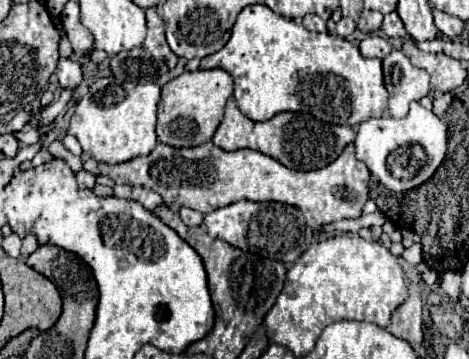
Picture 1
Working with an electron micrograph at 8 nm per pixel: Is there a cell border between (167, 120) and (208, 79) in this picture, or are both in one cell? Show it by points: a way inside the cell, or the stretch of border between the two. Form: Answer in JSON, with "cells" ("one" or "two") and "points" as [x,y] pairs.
{"cells":"one","points":[[188,99]]}

